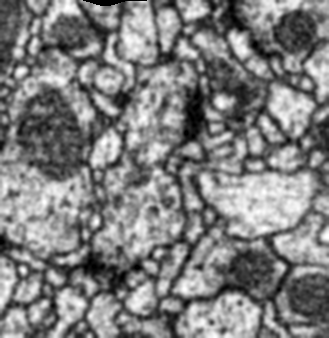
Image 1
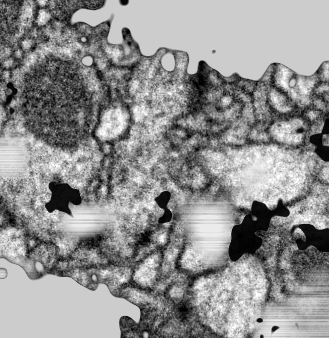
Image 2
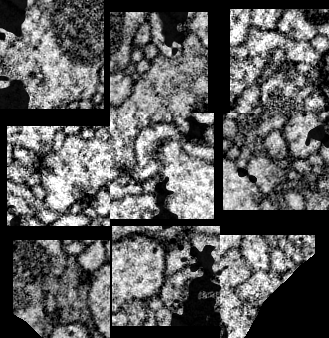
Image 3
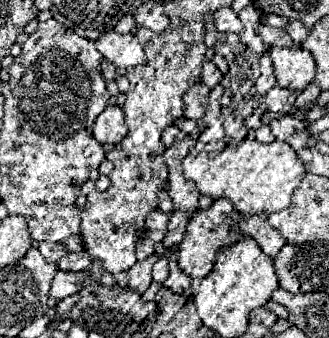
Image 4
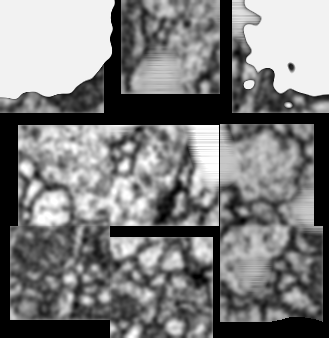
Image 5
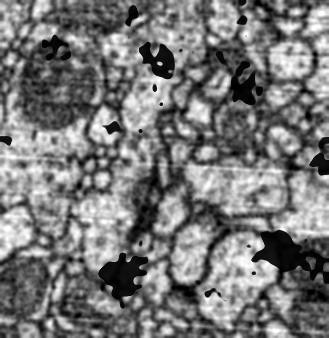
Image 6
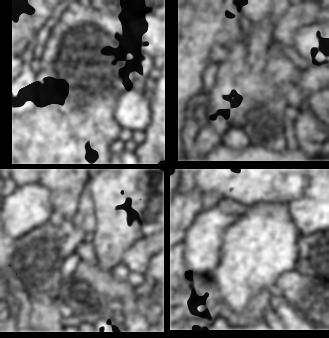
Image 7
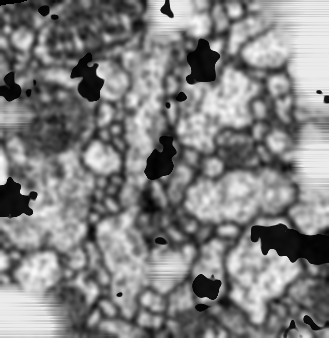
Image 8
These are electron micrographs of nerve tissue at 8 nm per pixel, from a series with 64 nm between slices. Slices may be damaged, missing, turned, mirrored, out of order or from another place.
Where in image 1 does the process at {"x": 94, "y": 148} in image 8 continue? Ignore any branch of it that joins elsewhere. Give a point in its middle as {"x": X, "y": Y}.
{"x": 109, "y": 145}

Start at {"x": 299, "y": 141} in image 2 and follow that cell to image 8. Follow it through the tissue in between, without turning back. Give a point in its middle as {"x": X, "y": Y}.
{"x": 277, "y": 141}

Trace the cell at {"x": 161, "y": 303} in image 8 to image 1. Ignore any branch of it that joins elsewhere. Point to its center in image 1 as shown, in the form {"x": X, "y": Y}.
{"x": 143, "y": 302}

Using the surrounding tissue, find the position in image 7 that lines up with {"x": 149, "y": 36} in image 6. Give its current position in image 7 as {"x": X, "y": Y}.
{"x": 183, "y": 18}

